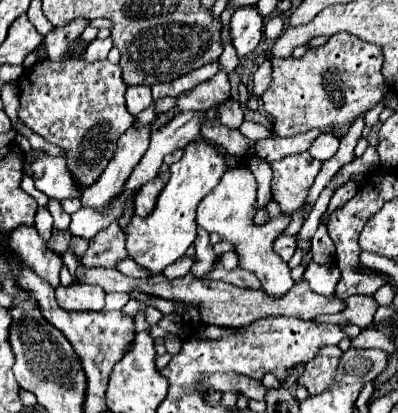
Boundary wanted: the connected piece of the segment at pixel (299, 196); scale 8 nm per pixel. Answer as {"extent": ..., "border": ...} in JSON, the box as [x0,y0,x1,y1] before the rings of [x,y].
{"extent":[270,153,322,213],"border":[[[296,153],[284,157],[282,161],[270,163],[270,167],[272,199],[284,213],[294,213],[298,207],[302,207],[322,163],[312,159],[310,153]]]}

